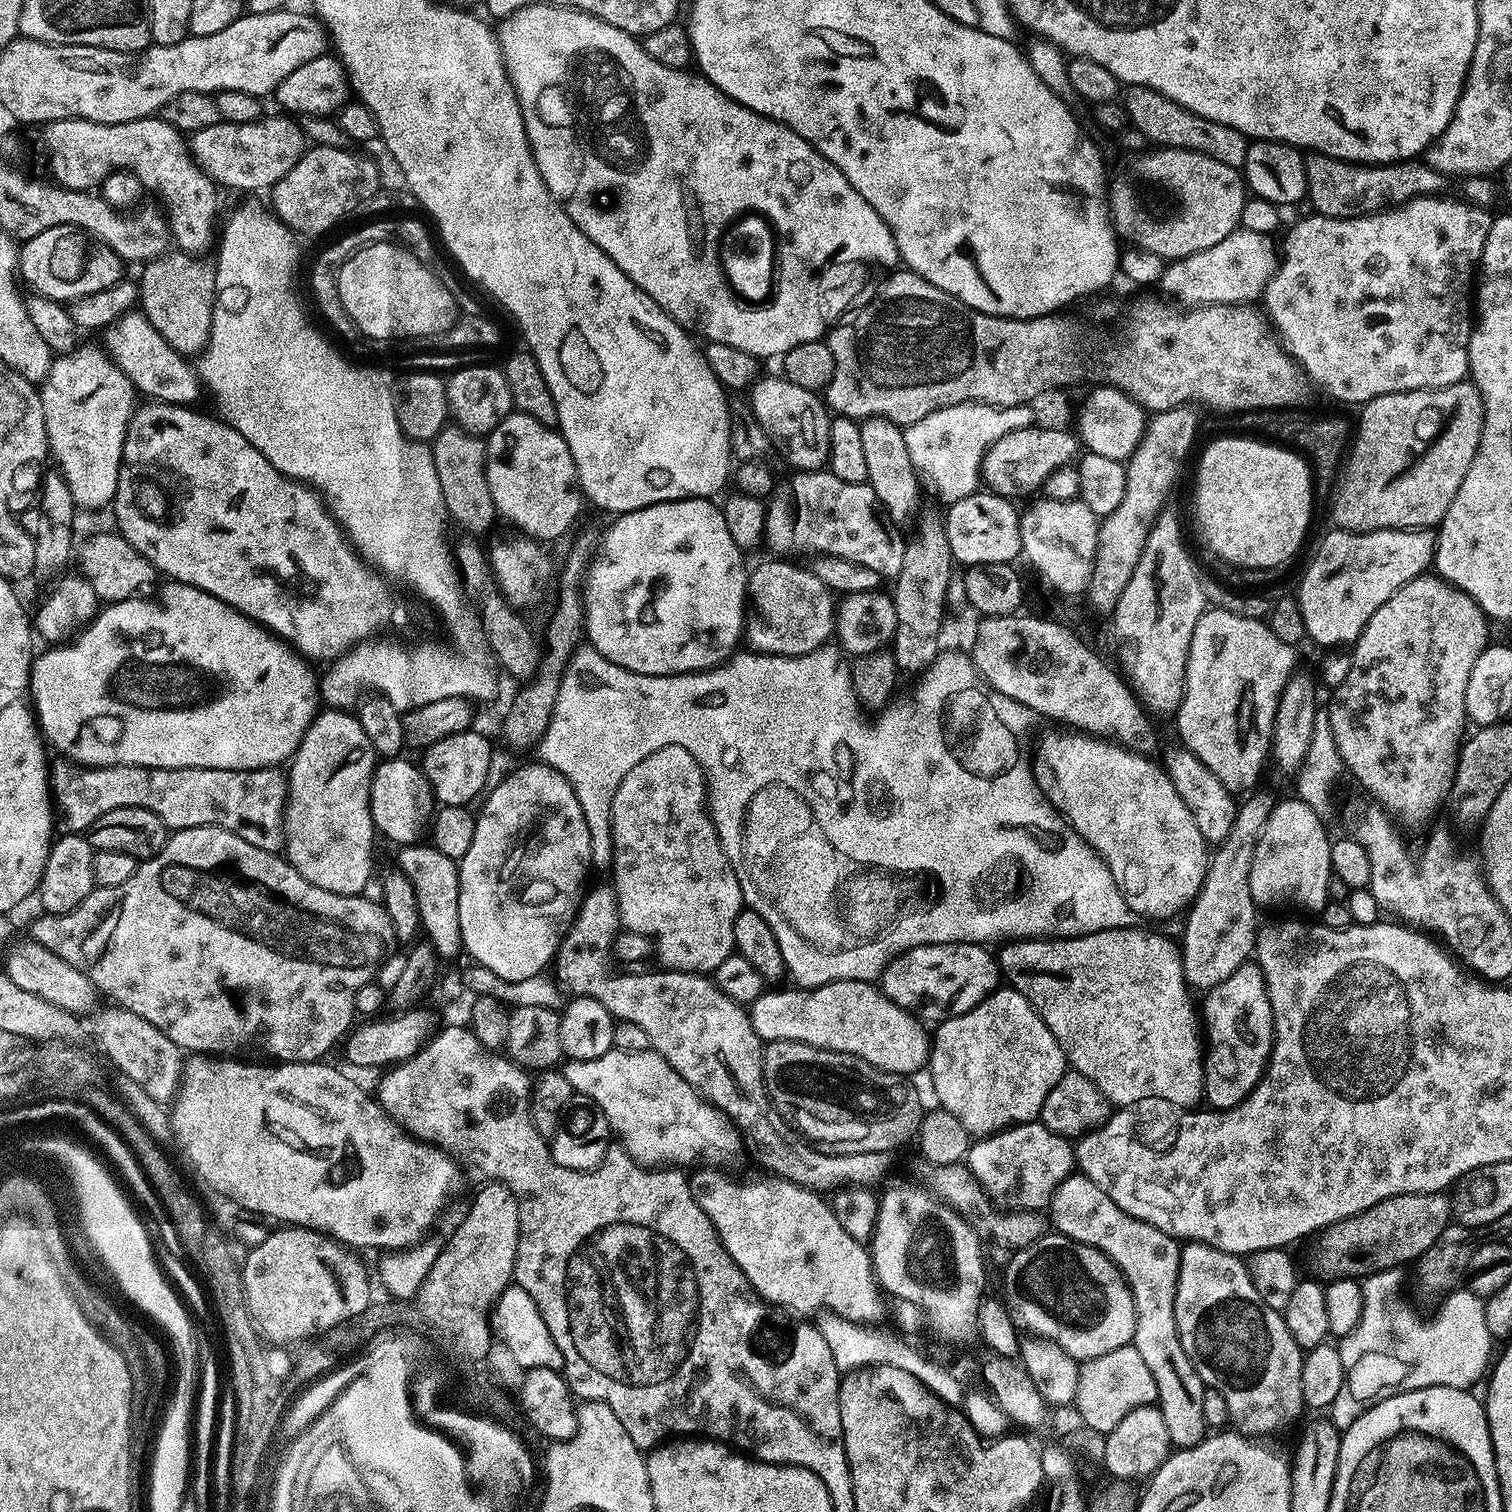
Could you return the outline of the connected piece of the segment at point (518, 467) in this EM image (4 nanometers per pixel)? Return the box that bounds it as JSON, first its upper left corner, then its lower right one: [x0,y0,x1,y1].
[486,410,582,542]

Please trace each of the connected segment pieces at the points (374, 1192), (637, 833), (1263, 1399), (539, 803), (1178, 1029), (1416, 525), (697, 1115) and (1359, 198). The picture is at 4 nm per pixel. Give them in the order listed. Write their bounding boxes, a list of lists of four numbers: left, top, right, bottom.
[[170,1054,458,1250],[611,746,744,974],[1174,1243,1305,1438],[458,762,593,983],[998,926,1204,1110],[1331,379,1484,532],[562,1046,742,1166],[1304,152,1446,220]]

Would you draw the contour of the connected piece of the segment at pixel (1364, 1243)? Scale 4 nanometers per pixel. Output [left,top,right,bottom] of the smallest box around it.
[1320,1192,1453,1278]

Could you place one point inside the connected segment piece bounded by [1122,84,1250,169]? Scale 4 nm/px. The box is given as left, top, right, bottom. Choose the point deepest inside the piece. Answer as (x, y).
(1168, 123)

